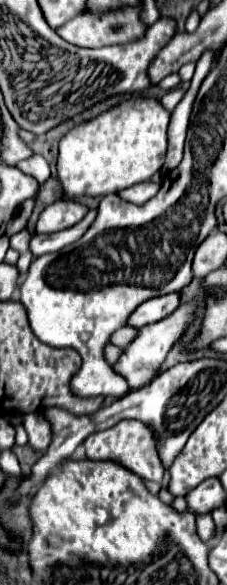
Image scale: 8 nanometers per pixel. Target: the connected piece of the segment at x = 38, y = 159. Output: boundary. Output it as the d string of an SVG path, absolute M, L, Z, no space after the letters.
M32 155L24 161L20 161L20 165L16 165L20 171L32 175L38 179L38 183L44 183L50 177L50 165L42 155Z

